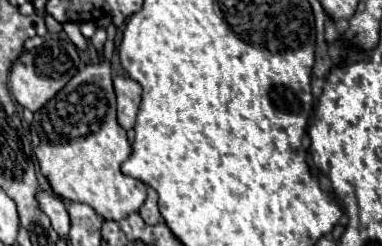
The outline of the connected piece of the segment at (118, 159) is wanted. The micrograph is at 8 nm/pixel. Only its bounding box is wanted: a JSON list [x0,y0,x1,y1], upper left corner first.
[31,62,147,220]

